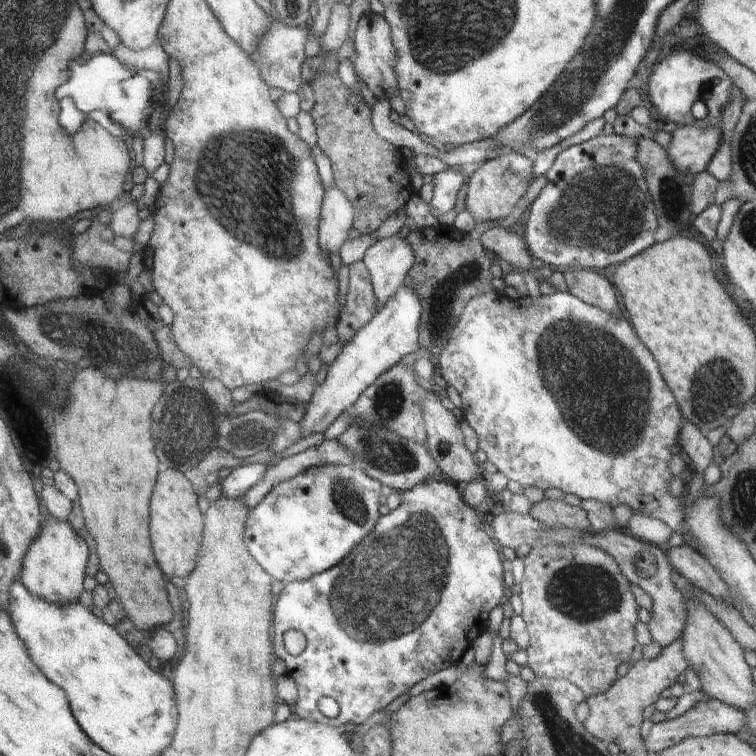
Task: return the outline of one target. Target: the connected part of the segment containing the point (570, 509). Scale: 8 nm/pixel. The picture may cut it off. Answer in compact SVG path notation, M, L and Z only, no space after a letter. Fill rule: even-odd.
M547 499L531 505L529 514L546 526L563 526L569 531L590 528L587 514L580 506L571 506L563 500Z

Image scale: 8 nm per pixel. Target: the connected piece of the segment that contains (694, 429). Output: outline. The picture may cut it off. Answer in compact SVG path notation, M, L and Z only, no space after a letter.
M687 421L684 423L683 432L680 433L680 444L680 448L684 448L690 460L694 462L696 471L708 473L708 466L713 457L713 445L694 423Z

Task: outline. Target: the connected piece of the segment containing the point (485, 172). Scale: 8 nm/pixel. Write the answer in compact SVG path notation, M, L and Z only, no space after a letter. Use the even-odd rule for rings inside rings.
M504 153L472 168L470 177L466 197L467 211L478 224L489 222L496 225L498 220L506 218L514 210L516 202L526 194L532 182L532 162L524 155Z

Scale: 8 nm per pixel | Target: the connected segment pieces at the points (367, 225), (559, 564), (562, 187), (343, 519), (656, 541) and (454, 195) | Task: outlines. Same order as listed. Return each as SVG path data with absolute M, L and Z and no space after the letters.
M328 53L316 57L317 79L312 84L316 105L311 111L311 116L316 126L317 146L332 163L335 187L343 191L355 206L358 230L362 234L372 235L380 230L380 226L384 226L384 222L388 222L388 218L392 218L392 214L396 214L398 210L406 210L407 202L415 194L412 186L412 170L408 170L408 158L404 157L398 147L394 148L392 143L376 134L374 122L372 122L375 101L373 99L364 100L363 95L368 97L366 92L354 94L343 83L337 72L339 62L335 59L335 54Z
M568 542L568 544L553 543L548 546L532 547L531 552L523 561L525 562L525 569L522 582L520 583L521 589L518 594L523 602L521 616L526 622L527 635L530 637L529 646L527 647L527 665L534 671L535 675L551 679L561 678L575 684L582 689L586 697L606 692L614 684L616 678L618 678L618 672L616 672L618 666L624 660L629 660L628 656L630 656L630 652L634 648L634 640L636 640L634 638L634 625L639 619L639 605L630 592L628 579L621 573L616 561L607 552L588 545Z
M600 134L590 140L573 145L557 154L551 168L545 173L546 185L528 208L521 233L530 247L531 256L550 266L577 268L608 268L622 265L624 261L651 247L658 228L654 204L642 174L637 156L639 138L617 134Z
M359 464L316 465L300 471L291 479L277 484L255 506L248 511L248 550L256 554L256 562L264 566L268 574L283 583L307 581L311 576L331 569L355 548L379 520L378 508L381 501L380 483L372 480Z
M634 513L627 524L626 530L639 541L652 543L656 547L666 546L672 529L660 519Z
M448 168L433 175L433 197L430 205L436 208L439 214L446 214L454 208L458 200L458 190L464 186L464 173Z

